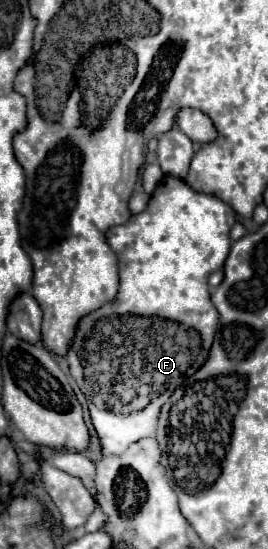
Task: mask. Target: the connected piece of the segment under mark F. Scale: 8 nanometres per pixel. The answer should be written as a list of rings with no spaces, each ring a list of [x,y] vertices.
[[[165,176],[165,180],[157,186],[157,190],[151,196],[149,208],[141,214],[131,216],[131,220],[125,226],[113,226],[107,232],[107,242],[109,246],[117,252],[119,256],[119,278],[121,278],[121,286],[119,286],[119,294],[115,300],[111,300],[107,306],[91,312],[89,316],[85,316],[79,326],[77,326],[77,334],[73,340],[73,346],[67,352],[67,362],[71,368],[71,376],[75,378],[75,382],[79,384],[81,392],[87,398],[89,404],[89,412],[91,412],[91,420],[93,426],[101,438],[101,446],[103,446],[103,456],[109,454],[121,454],[125,452],[125,448],[145,436],[153,436],[155,428],[157,428],[157,420],[159,420],[159,410],[161,406],[171,398],[171,394],[189,378],[193,376],[193,372],[197,372],[197,368],[201,368],[201,364],[205,364],[205,360],[209,358],[209,350],[213,344],[213,336],[217,332],[217,320],[219,320],[219,312],[215,310],[213,302],[211,302],[211,292],[209,292],[209,276],[211,272],[223,268],[227,256],[229,256],[229,248],[231,248],[231,238],[229,232],[235,224],[235,212],[231,206],[227,206],[225,202],[221,202],[219,198],[211,196],[211,194],[201,194],[195,192],[187,182],[177,180],[173,176]]]

